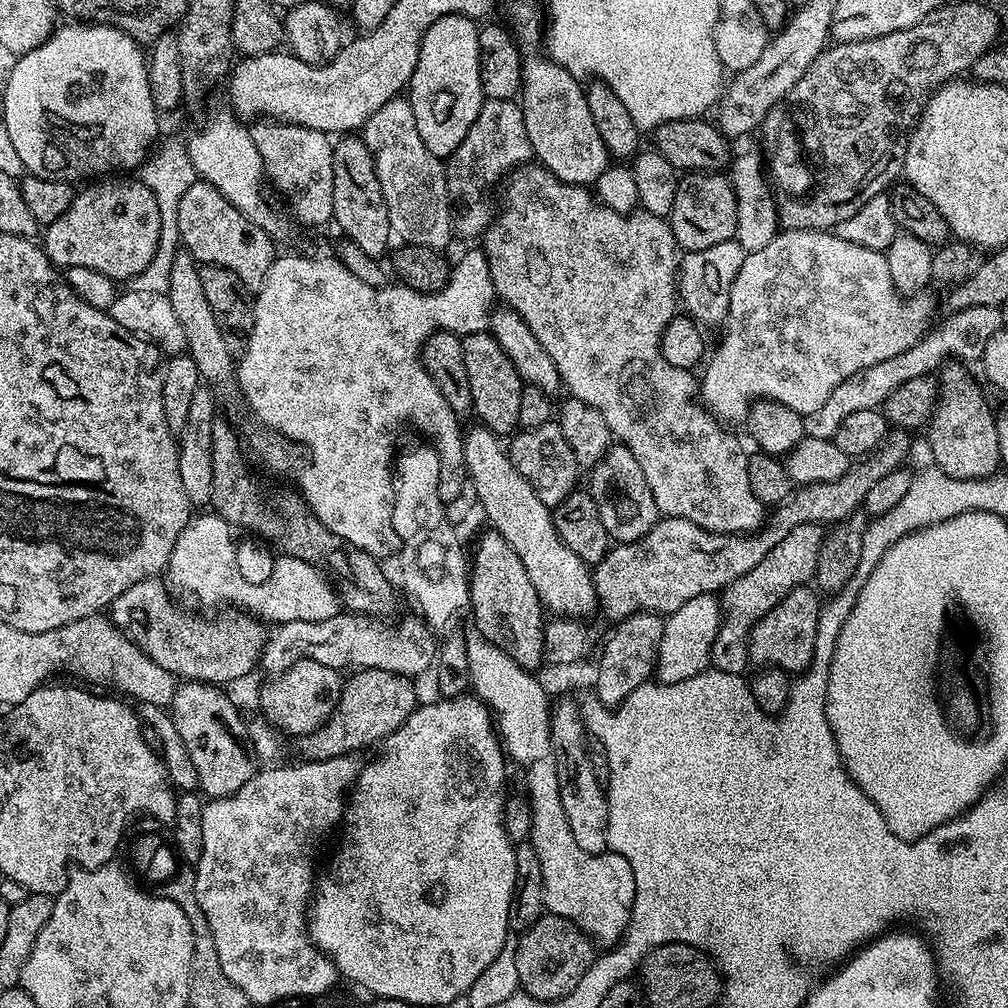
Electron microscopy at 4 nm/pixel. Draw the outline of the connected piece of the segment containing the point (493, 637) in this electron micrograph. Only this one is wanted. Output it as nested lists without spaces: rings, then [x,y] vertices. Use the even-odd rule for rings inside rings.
[[[491,530],[485,531],[480,544],[470,556],[470,583],[468,599],[470,613],[475,631],[486,637],[498,650],[510,654],[518,666],[536,670],[545,663],[544,626],[546,609],[540,595],[534,590],[534,582],[530,582],[530,574],[526,574],[526,566],[522,566],[522,558],[514,554],[514,546],[502,538],[502,534]]]

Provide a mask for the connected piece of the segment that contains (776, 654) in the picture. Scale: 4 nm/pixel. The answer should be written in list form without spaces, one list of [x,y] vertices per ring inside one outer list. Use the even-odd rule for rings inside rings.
[[[805,586],[790,590],[790,594],[786,594],[786,598],[782,598],[782,602],[778,602],[778,606],[774,606],[774,610],[770,610],[770,614],[762,617],[750,630],[749,661],[757,669],[777,668],[789,674],[807,672],[812,664],[821,607],[822,600],[815,587]]]

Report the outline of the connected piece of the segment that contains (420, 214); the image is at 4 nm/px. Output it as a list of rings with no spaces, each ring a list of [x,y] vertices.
[[[398,95],[378,110],[374,110],[372,117],[364,123],[362,138],[374,158],[378,182],[382,182],[382,198],[386,198],[392,236],[401,236],[404,244],[417,244],[437,250],[447,249],[447,244],[454,240],[454,205],[448,198],[444,173],[446,164],[441,157],[426,150],[426,142],[422,142],[418,134],[418,122],[414,122],[414,110],[407,98]]]

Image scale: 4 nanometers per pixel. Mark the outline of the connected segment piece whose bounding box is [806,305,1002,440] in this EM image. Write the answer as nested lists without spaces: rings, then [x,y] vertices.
[[[990,305],[970,306],[968,309],[958,309],[946,316],[948,317],[940,325],[937,323],[924,333],[921,340],[914,342],[910,350],[902,350],[902,354],[894,354],[894,358],[874,362],[874,366],[866,366],[866,370],[850,374],[850,378],[846,378],[842,386],[834,386],[834,390],[830,390],[830,398],[826,398],[826,402],[822,402],[822,406],[818,406],[818,410],[814,410],[806,418],[806,435],[810,438],[835,440],[838,426],[842,426],[842,421],[849,414],[854,414],[858,410],[880,408],[890,394],[910,378],[933,374],[953,358],[959,358],[964,362],[979,361],[991,336],[1002,327],[999,307]]]

